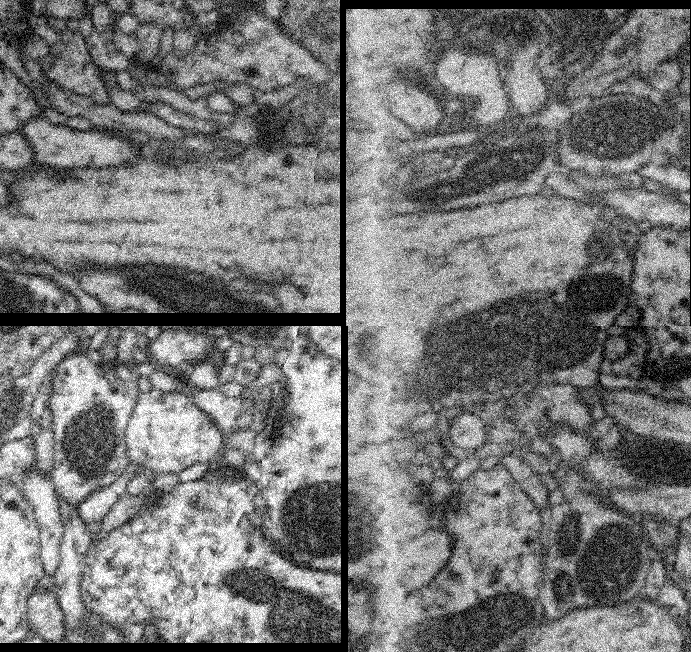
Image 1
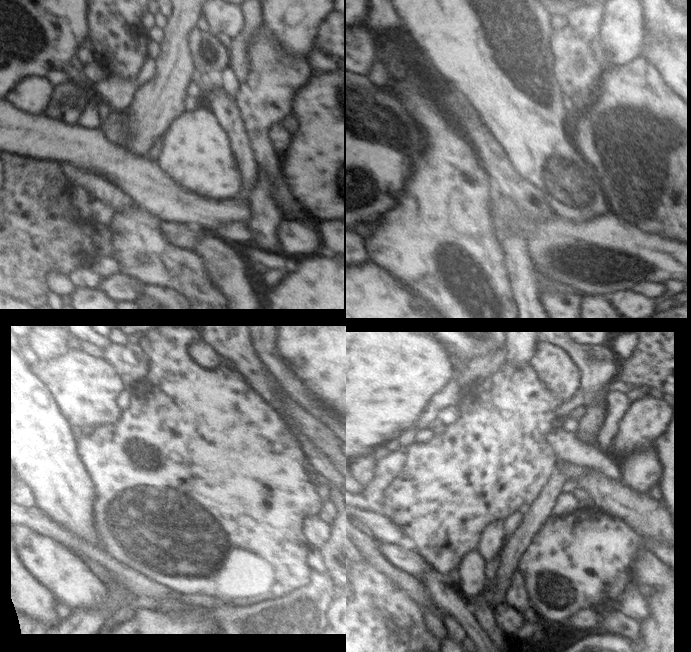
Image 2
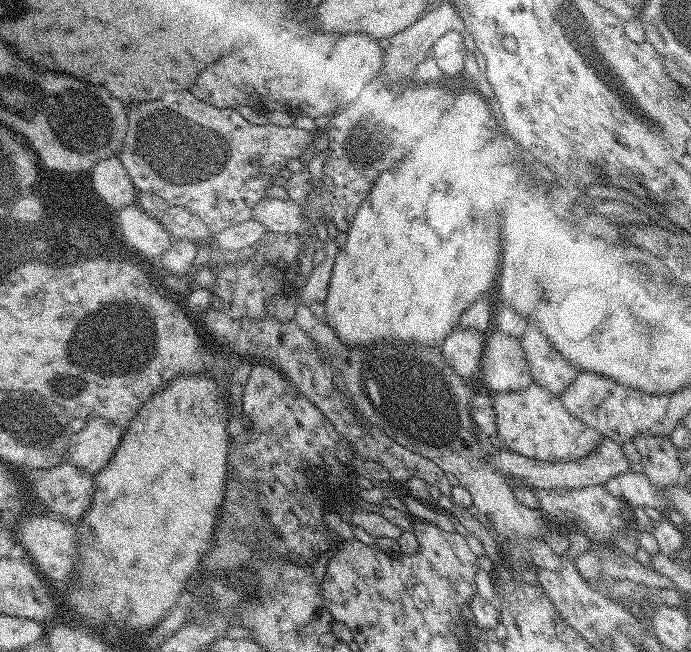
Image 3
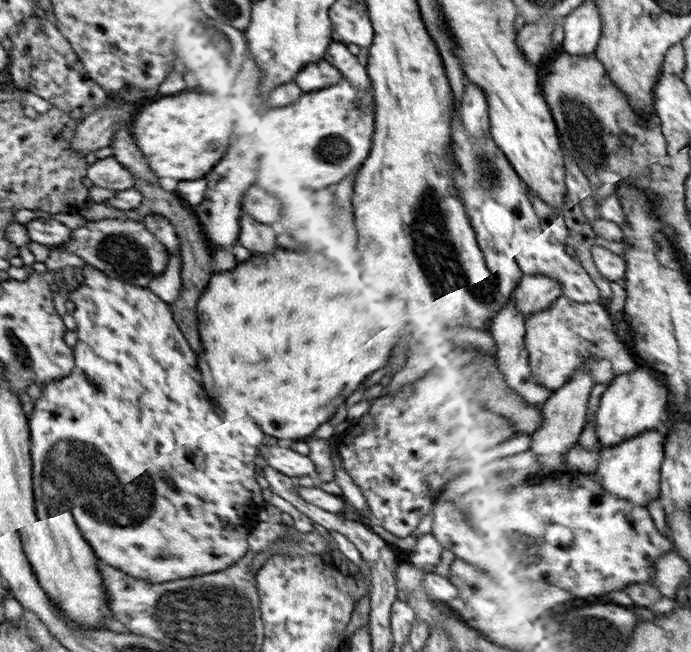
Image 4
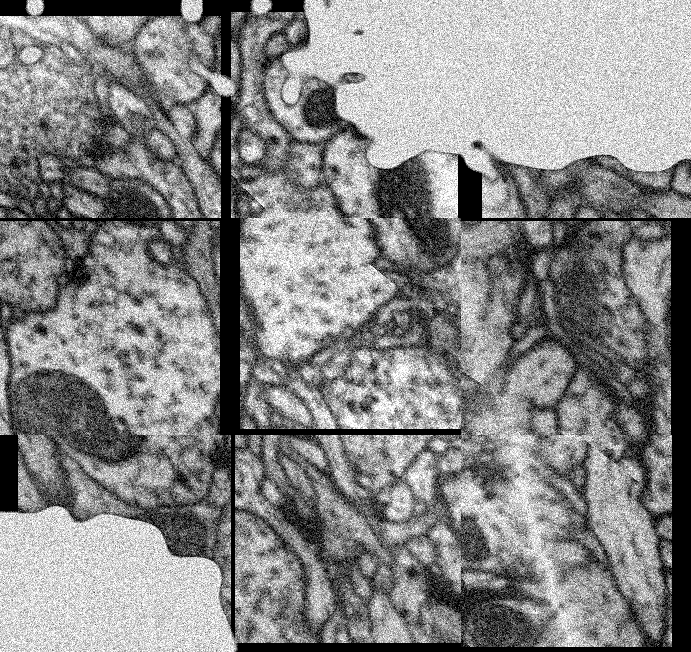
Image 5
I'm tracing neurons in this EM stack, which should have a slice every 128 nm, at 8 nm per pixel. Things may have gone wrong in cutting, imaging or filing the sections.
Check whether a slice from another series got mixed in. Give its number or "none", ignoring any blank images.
1

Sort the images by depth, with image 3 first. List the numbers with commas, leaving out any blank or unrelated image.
3, 2, 5, 4

